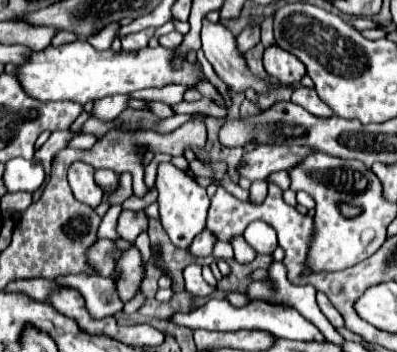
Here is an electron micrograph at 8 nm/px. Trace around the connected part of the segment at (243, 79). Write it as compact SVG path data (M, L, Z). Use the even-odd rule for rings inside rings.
M203 18L201 42L205 58L209 60L217 76L229 86L229 90L245 92L251 88L255 94L267 94L271 90L265 80L251 74L247 60L237 50L235 36L221 22L213 24Z

